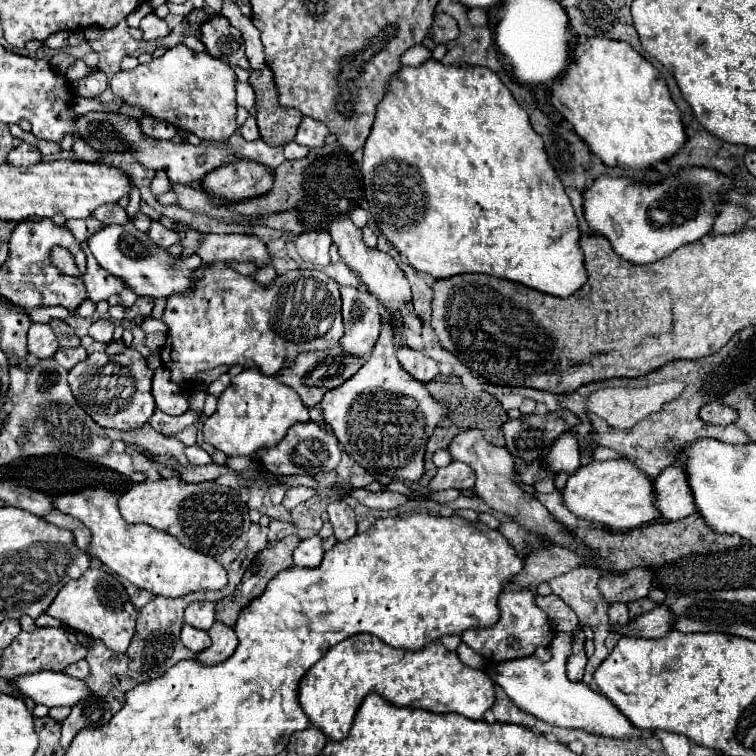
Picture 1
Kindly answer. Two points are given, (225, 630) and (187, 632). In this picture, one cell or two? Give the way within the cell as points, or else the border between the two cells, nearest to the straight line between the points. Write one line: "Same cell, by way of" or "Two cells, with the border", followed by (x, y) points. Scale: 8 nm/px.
Two cells, with the border (196, 654), (201, 653), (201, 651), (205, 651), (205, 649), (208, 649), (212, 645), (211, 637), (209, 637), (207, 631)

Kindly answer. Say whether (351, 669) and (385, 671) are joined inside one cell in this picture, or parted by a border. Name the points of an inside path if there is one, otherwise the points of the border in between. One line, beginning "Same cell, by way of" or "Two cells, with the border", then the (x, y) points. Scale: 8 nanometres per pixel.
Same cell, by way of (384, 674)

